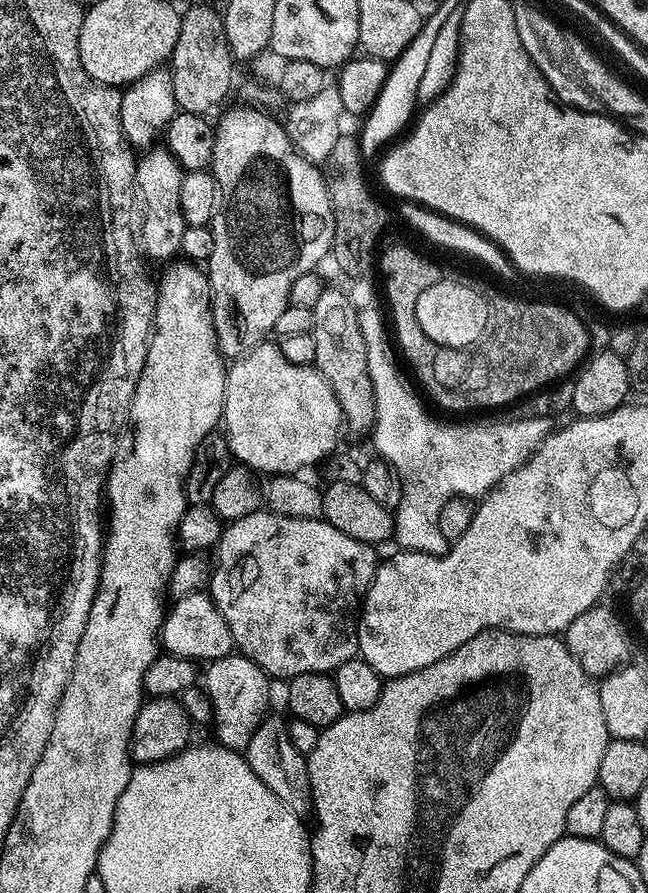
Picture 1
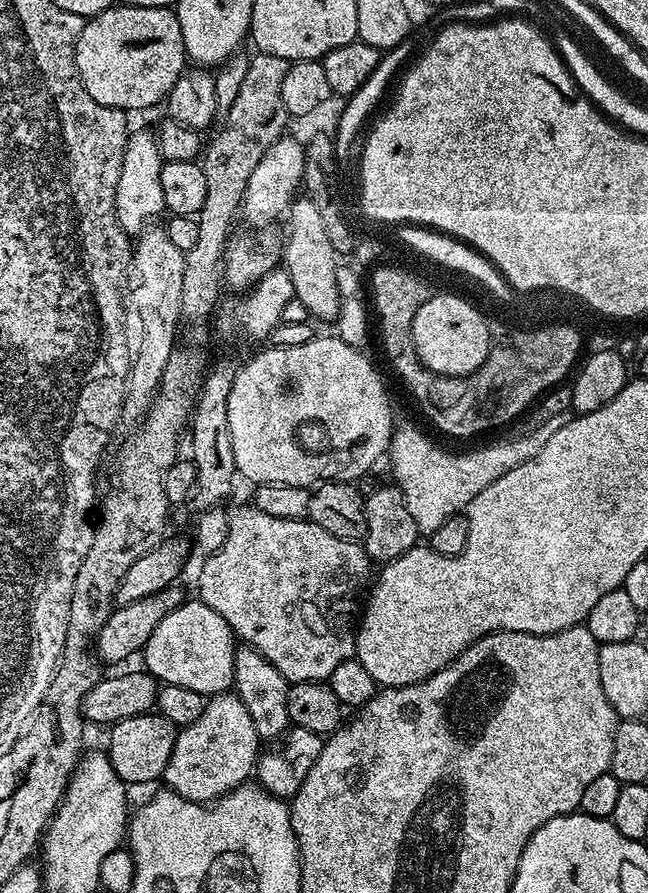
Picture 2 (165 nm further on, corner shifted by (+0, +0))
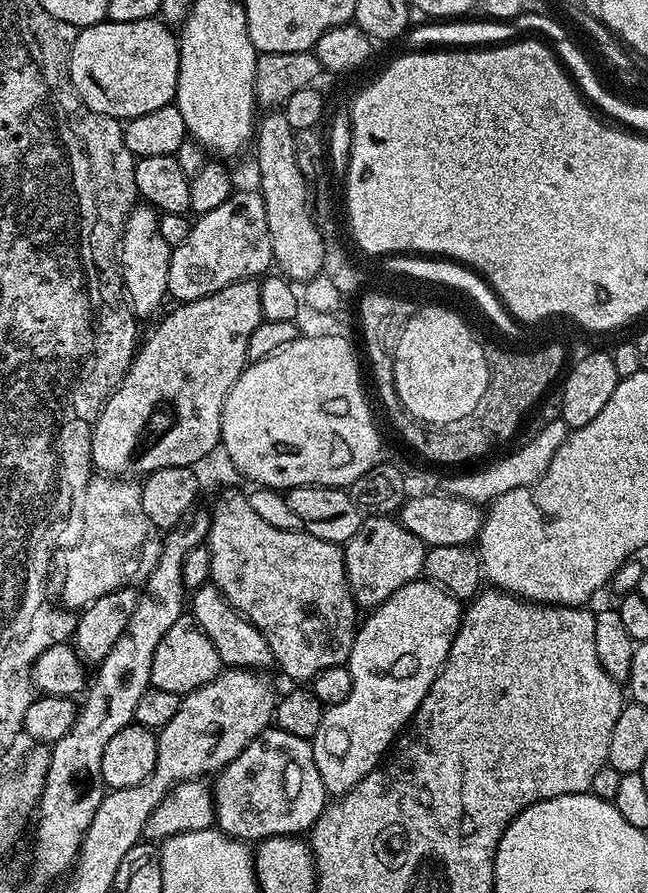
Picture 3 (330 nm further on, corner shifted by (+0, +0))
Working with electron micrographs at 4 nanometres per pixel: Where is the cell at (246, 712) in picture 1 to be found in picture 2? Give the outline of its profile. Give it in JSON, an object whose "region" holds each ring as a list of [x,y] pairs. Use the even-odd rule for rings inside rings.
{"region":[[[235,691],[221,692],[208,700],[206,710],[190,726],[176,733],[174,750],[162,777],[163,783],[182,798],[207,804],[239,788],[249,779],[262,741],[254,730],[254,718]]]}

